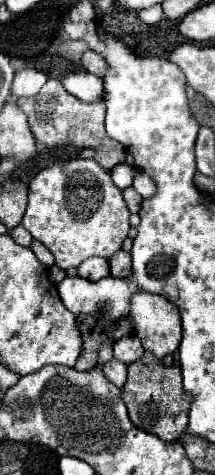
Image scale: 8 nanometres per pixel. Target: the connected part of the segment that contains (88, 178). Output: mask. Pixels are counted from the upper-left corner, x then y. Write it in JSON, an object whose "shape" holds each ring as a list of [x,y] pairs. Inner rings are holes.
{"shape":[[[68,159],[50,163],[32,179],[22,225],[54,255],[55,265],[66,271],[76,269],[88,257],[112,257],[120,251],[130,229],[128,217],[122,191],[112,183],[106,169],[94,159]]]}

